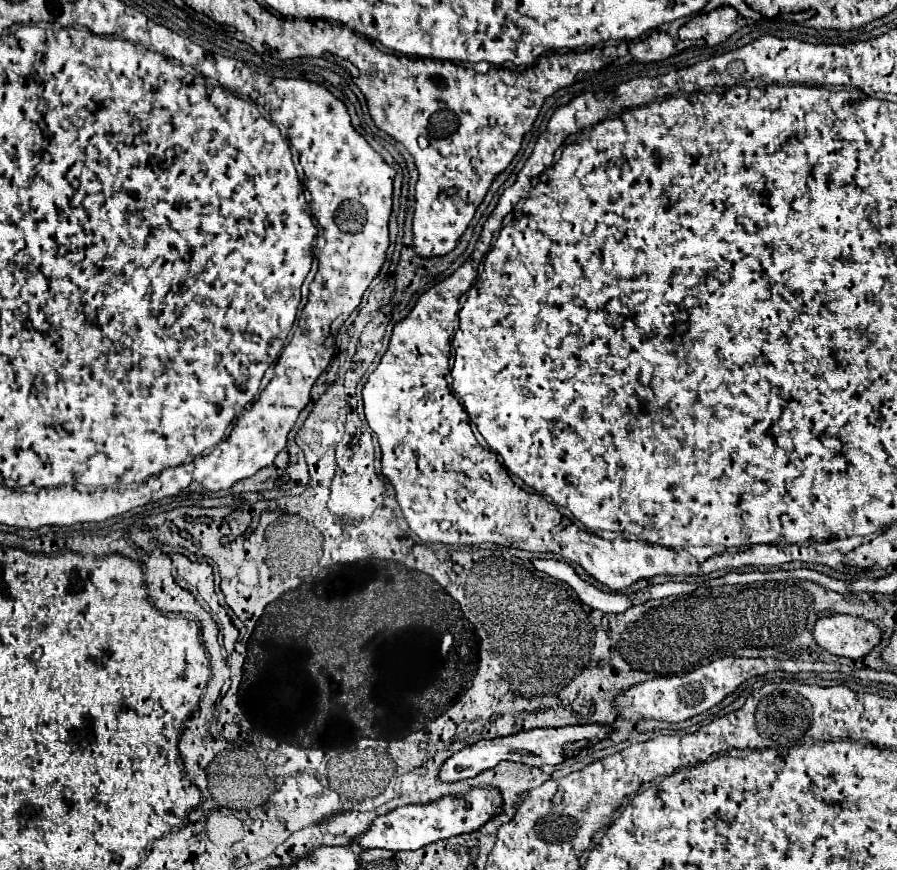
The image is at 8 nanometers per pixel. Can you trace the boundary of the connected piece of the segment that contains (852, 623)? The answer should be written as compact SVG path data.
M829 615L815 623L813 637L819 647L833 655L861 659L881 641L881 629L863 617Z

